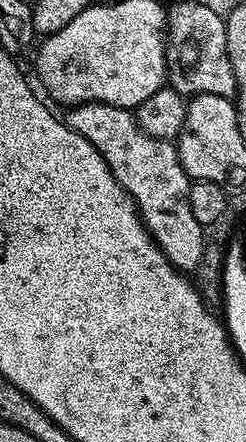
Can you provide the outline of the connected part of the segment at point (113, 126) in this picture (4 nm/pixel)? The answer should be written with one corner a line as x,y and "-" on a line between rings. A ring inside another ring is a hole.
73,104
67,112
68,127
82,134
96,147
106,166
110,166
114,178
118,178
121,186
132,195
141,222
165,258
181,272
195,273
206,247
206,228
198,222
198,218
194,218
190,210
192,181
180,164
175,143
159,140
143,132
135,115
126,108
109,104

